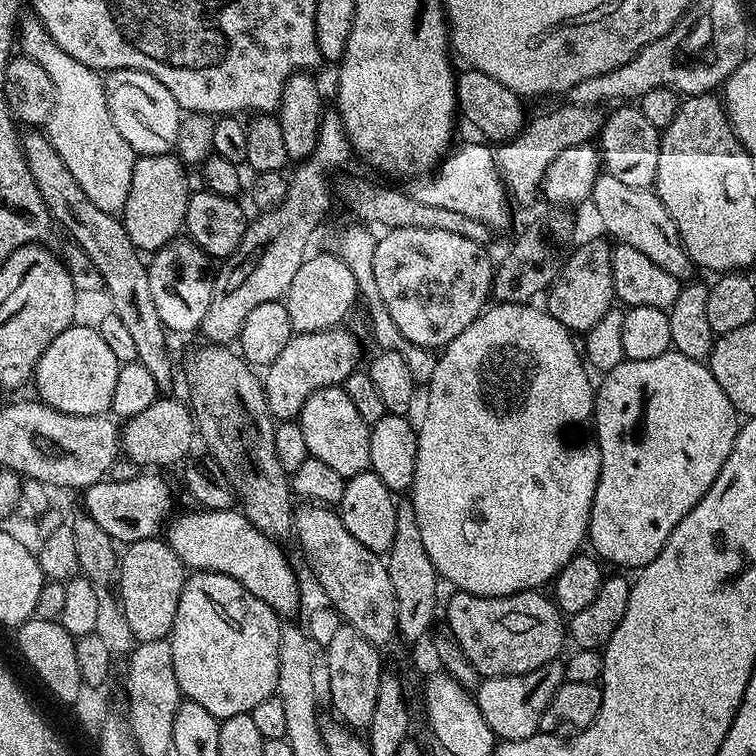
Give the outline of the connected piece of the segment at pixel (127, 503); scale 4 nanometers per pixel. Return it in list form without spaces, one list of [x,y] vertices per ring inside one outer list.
[[[132,476],[129,480],[120,481],[112,479],[102,479],[83,489],[83,510],[112,540],[121,545],[159,537],[173,515],[172,492],[167,482],[160,476]]]

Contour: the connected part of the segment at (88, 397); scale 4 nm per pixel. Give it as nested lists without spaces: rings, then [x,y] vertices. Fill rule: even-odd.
[[[80,323],[62,330],[62,334],[46,346],[42,358],[38,358],[34,373],[35,395],[62,414],[102,416],[111,409],[121,364],[106,346],[100,331]]]

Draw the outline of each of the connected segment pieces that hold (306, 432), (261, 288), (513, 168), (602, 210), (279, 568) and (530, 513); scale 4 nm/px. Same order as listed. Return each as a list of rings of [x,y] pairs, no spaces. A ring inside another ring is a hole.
[[[342,386],[314,390],[302,406],[298,417],[302,438],[306,438],[309,456],[326,462],[333,470],[338,470],[345,478],[367,472],[370,468],[370,425],[362,422],[357,408],[350,403],[350,394]]]
[[[335,110],[325,111],[320,118],[320,129],[316,135],[316,148],[307,160],[295,165],[296,173],[287,177],[288,189],[285,197],[282,198],[276,208],[268,211],[261,211],[256,217],[257,220],[247,225],[244,230],[242,242],[234,249],[232,255],[223,261],[220,269],[215,269],[212,281],[212,301],[206,310],[206,318],[202,318],[198,332],[204,335],[209,345],[228,346],[237,339],[242,330],[242,322],[246,322],[246,317],[262,302],[274,302],[280,300],[290,290],[290,282],[294,282],[294,274],[298,274],[298,266],[306,259],[309,251],[308,243],[312,240],[312,235],[316,232],[316,227],[320,224],[320,219],[324,216],[324,211],[331,204],[334,204],[334,197],[330,187],[330,175],[335,168],[340,168],[350,157],[350,145],[348,136],[344,132],[344,127],[340,121],[340,113]]]
[[[567,102],[561,108],[552,108],[541,116],[527,121],[524,130],[512,140],[505,140],[495,149],[496,166],[500,170],[500,179],[513,197],[528,204],[541,191],[546,170],[570,146],[587,144],[599,133],[602,116],[595,107],[587,108]]]
[[[601,174],[592,187],[590,204],[596,207],[596,216],[600,219],[601,226],[609,232],[607,235],[616,244],[634,246],[634,250],[642,250],[642,254],[646,254],[646,258],[650,258],[654,266],[662,266],[666,274],[681,282],[691,277],[688,275],[694,272],[693,262],[680,245],[680,235],[674,226],[674,220],[656,197],[655,191],[626,186],[623,182],[618,182],[618,178]]]
[[[232,508],[218,510],[217,512],[195,511],[188,512],[185,516],[178,517],[179,515],[177,515],[166,528],[166,542],[172,547],[174,554],[178,554],[178,558],[183,562],[185,569],[226,574],[242,586],[246,586],[246,590],[250,590],[250,594],[254,594],[254,598],[266,602],[266,606],[273,608],[277,616],[292,618],[292,615],[300,608],[300,584],[296,581],[295,570],[288,565],[287,554],[276,545],[279,543],[262,530],[258,530],[258,526],[250,523],[243,511],[233,510]]]
[[[493,303],[491,306],[485,307],[478,318],[474,318],[474,322],[470,322],[470,326],[466,326],[466,330],[462,330],[462,334],[458,334],[458,338],[454,338],[449,344],[444,345],[440,356],[436,360],[436,365],[432,368],[432,377],[428,380],[428,409],[424,412],[420,424],[416,428],[416,461],[414,462],[414,478],[412,479],[412,487],[410,489],[410,499],[414,506],[414,514],[418,518],[418,530],[422,533],[422,543],[426,546],[426,554],[430,554],[430,562],[434,562],[437,577],[449,580],[453,585],[453,589],[461,592],[469,592],[475,596],[509,596],[515,592],[531,592],[533,590],[543,589],[549,582],[555,581],[556,575],[562,570],[562,566],[566,566],[566,562],[570,562],[570,558],[574,558],[581,551],[580,548],[585,547],[586,537],[588,534],[588,523],[590,522],[590,514],[592,513],[592,503],[594,502],[594,490],[598,486],[598,478],[600,477],[600,445],[596,443],[593,432],[594,428],[594,380],[590,375],[589,369],[586,367],[585,361],[582,359],[581,349],[574,341],[573,333],[569,332],[566,326],[562,326],[556,318],[554,318],[543,307],[535,308],[535,303],[527,304],[501,304]]]

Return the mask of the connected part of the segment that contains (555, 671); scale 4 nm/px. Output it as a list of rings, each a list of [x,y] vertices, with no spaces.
[[[559,659],[546,662],[546,666],[538,666],[538,670],[530,670],[517,676],[490,676],[481,679],[474,690],[478,710],[482,710],[482,718],[486,718],[486,726],[501,741],[525,740],[540,732],[542,714],[546,714],[546,706],[550,706],[550,698],[558,694],[558,686],[565,682],[564,666]]]

